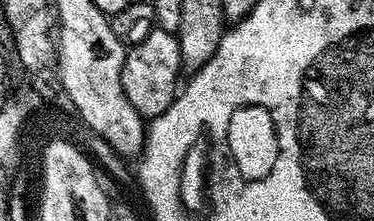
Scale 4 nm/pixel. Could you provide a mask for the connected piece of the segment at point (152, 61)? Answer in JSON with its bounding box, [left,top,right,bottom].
[122,26,182,118]

